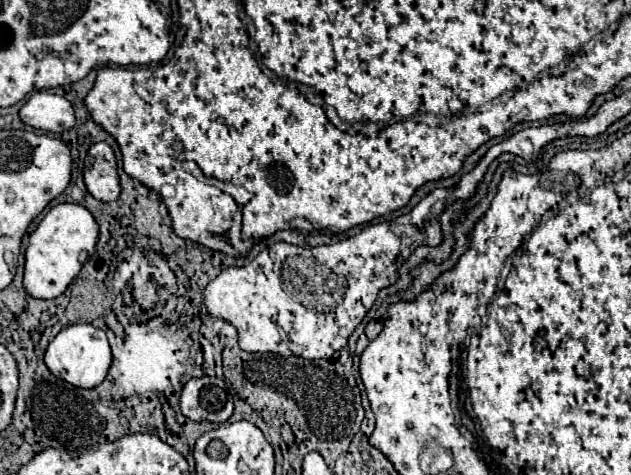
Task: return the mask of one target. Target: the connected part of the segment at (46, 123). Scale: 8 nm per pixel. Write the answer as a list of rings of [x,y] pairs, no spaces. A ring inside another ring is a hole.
[[[46,91],[32,93],[32,97],[20,109],[20,119],[26,125],[46,133],[62,133],[72,129],[76,121],[70,101]]]

